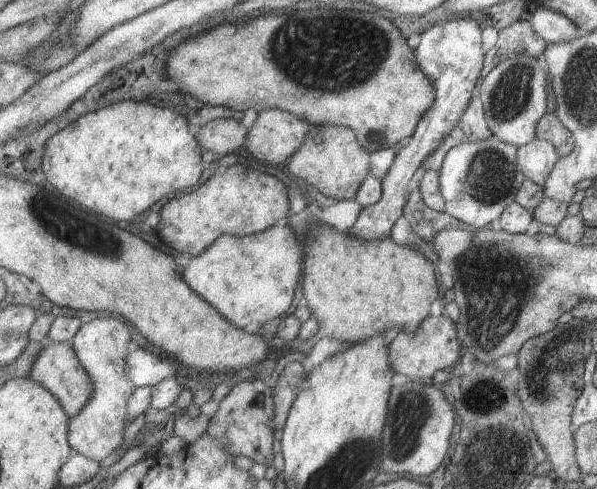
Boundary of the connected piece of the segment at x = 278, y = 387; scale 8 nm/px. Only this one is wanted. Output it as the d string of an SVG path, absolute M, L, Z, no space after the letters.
M301 362L287 364L278 375L273 387L273 403L275 403L275 429L285 429L290 409L297 399L301 384L307 374Z

